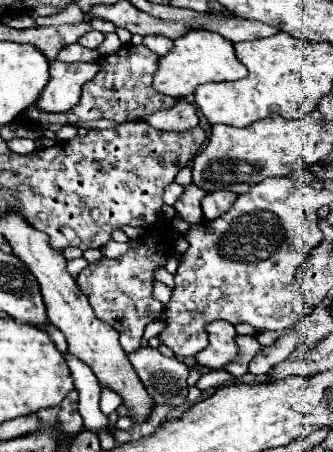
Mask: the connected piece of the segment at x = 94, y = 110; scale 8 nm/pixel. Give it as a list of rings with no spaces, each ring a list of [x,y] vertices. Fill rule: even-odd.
[[[124,44],[118,52],[110,56],[102,56],[100,60],[100,72],[82,88],[82,98],[66,114],[44,114],[38,112],[34,106],[24,110],[24,116],[28,122],[34,124],[76,124],[76,122],[90,122],[90,120],[100,120],[108,118],[114,122],[130,122],[130,120],[142,120],[154,110],[160,108],[170,108],[174,104],[174,98],[158,94],[152,88],[152,80],[156,74],[156,64],[158,56],[148,50],[146,46],[134,46],[134,44]]]

